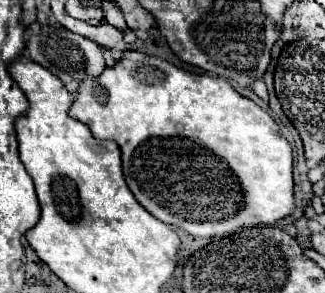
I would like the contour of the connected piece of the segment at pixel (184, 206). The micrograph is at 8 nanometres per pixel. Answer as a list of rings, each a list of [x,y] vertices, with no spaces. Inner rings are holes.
[[[144,57],[142,61],[122,59],[122,63],[116,63],[114,67],[106,67],[104,73],[96,79],[86,79],[82,87],[78,89],[78,97],[70,109],[70,117],[78,119],[80,123],[88,125],[92,135],[96,139],[114,139],[118,141],[122,149],[122,165],[124,165],[124,177],[134,193],[134,197],[140,201],[140,205],[150,211],[156,219],[174,225],[178,229],[188,231],[194,237],[226,237],[236,233],[242,227],[256,227],[256,225],[272,225],[294,211],[294,179],[292,179],[292,147],[288,139],[282,137],[278,123],[268,115],[266,109],[258,107],[252,99],[240,95],[226,79],[212,77],[208,73],[190,73],[186,69],[180,69],[160,57]]]

